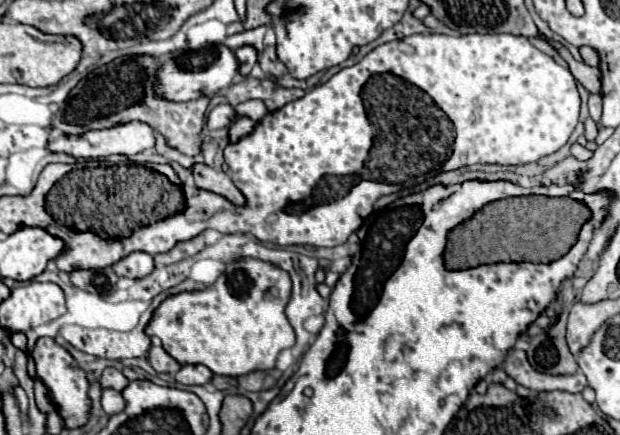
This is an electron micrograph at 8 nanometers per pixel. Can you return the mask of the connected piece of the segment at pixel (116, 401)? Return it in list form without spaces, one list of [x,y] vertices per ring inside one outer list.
[[[105,389],[103,391],[103,397],[101,397],[101,405],[103,405],[103,411],[107,415],[115,415],[115,413],[121,413],[123,407],[125,407],[125,399],[121,397],[119,391],[115,389]]]

